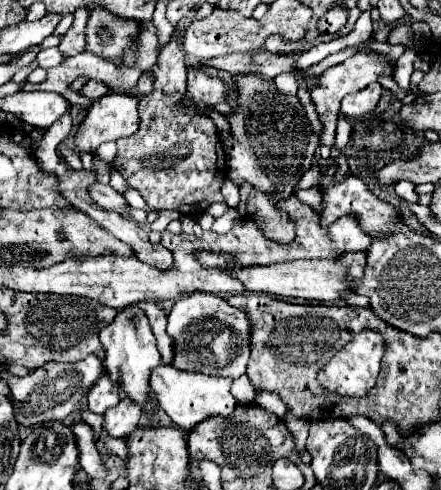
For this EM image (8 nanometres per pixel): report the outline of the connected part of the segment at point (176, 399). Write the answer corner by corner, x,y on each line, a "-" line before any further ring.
160,364
154,368
154,372
150,372
150,388
156,394
162,410
178,428
186,432
208,416
232,416
236,400
230,394
230,382
230,378
212,378
200,372
186,372
166,364

